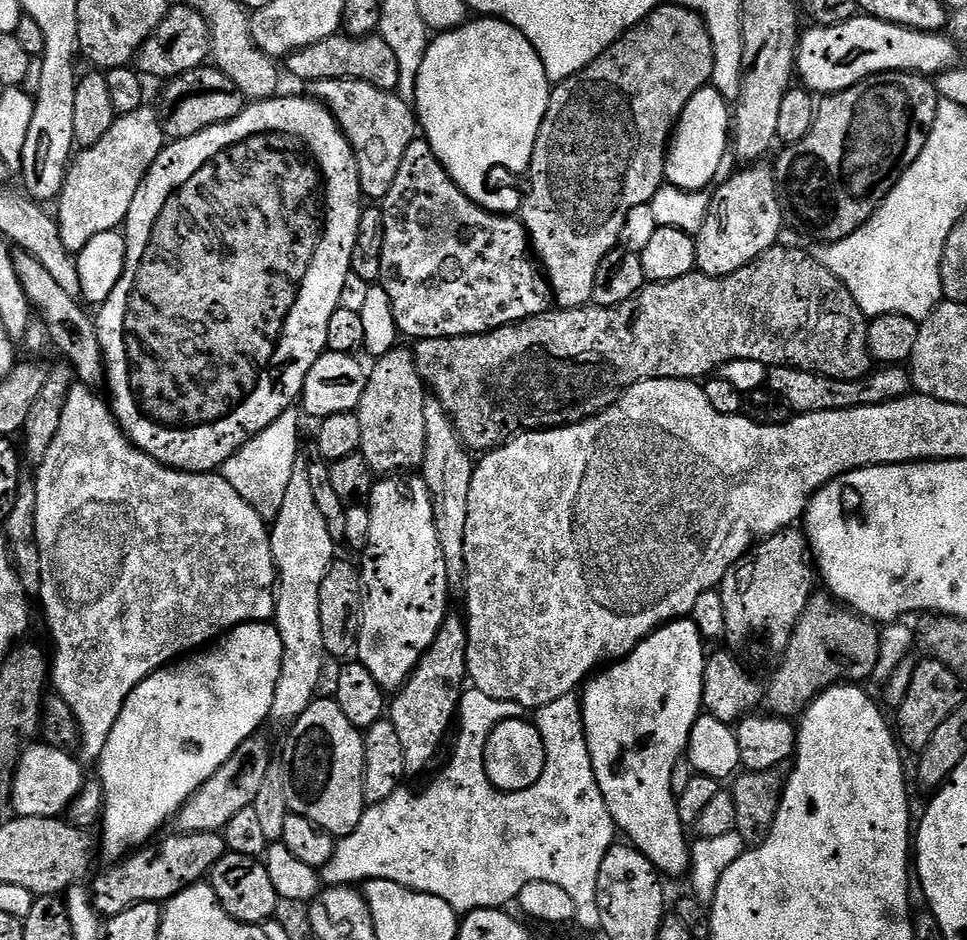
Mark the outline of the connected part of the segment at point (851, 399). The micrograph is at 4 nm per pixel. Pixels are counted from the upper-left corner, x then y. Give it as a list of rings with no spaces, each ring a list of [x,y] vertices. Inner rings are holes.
[[[880,366],[863,380],[835,380],[797,368],[768,368],[767,391],[779,396],[793,413],[829,412],[843,408],[857,408],[867,404],[881,404],[909,395],[912,378],[904,366]]]

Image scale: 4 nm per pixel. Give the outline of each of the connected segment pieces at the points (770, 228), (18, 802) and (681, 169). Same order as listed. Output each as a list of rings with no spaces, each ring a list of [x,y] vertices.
[[[756,162],[733,172],[729,180],[711,193],[712,201],[699,232],[695,233],[696,267],[707,276],[729,276],[734,270],[742,270],[754,262],[766,250],[770,250],[781,239],[780,228],[785,227],[784,208],[776,192],[776,173],[767,163]]]
[[[43,742],[30,743],[23,749],[13,774],[10,804],[12,812],[30,818],[63,817],[86,783],[85,769],[73,753],[63,752]]]
[[[716,86],[698,90],[676,123],[668,141],[668,156],[664,159],[664,179],[687,192],[705,191],[716,179],[722,154],[730,151],[730,104],[724,101]]]

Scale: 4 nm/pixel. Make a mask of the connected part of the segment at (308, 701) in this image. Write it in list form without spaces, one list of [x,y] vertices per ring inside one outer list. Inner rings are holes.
[[[297,459],[286,494],[282,497],[282,510],[278,510],[270,524],[272,553],[276,563],[278,587],[274,623],[282,638],[282,670],[274,690],[271,719],[283,726],[291,726],[317,699],[320,679],[324,676],[326,653],[322,642],[322,614],[318,614],[318,594],[322,594],[322,578],[337,559],[337,541],[330,538],[330,526],[318,510],[314,490],[310,490],[308,460]]]

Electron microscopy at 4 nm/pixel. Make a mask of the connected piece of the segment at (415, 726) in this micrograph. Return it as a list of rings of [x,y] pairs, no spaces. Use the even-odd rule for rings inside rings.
[[[463,615],[445,616],[430,650],[418,662],[418,666],[410,674],[410,678],[395,693],[390,700],[390,719],[394,730],[398,730],[398,739],[402,742],[402,755],[406,758],[405,777],[412,778],[428,768],[428,763],[440,752],[444,744],[444,735],[448,727],[452,728],[457,719],[457,709],[460,707],[460,698],[465,692],[468,680],[468,663],[466,662],[466,646],[468,645],[468,626]]]

